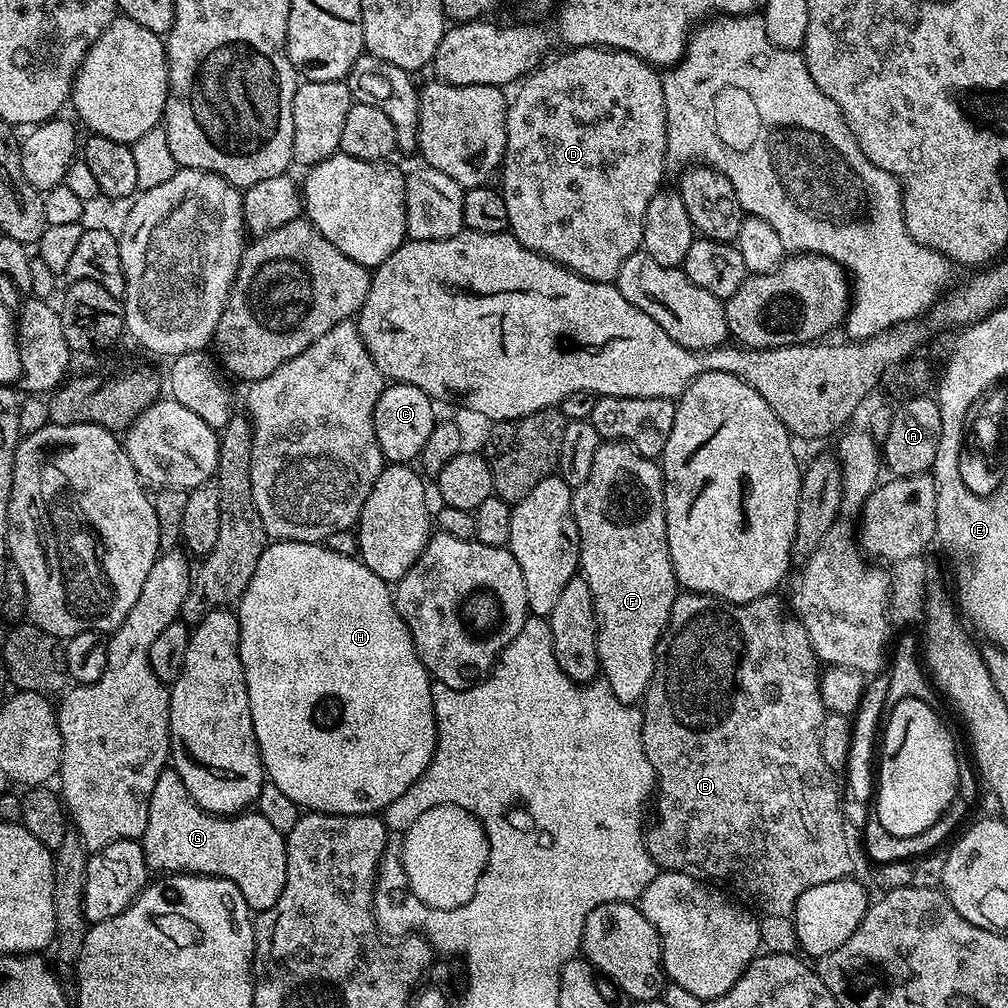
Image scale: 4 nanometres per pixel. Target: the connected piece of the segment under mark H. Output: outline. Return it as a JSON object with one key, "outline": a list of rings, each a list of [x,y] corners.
{"outline":[[[277,540],[269,543],[268,547],[264,549],[262,558],[258,558],[258,566],[254,566],[254,578],[250,578],[250,586],[246,586],[246,590],[240,599],[238,615],[240,618],[240,657],[242,658],[242,670],[246,678],[246,690],[250,698],[250,718],[254,722],[254,734],[258,742],[258,750],[264,763],[267,779],[274,786],[278,786],[278,790],[282,790],[282,794],[286,794],[286,798],[290,798],[297,808],[309,812],[325,812],[326,814],[338,814],[339,816],[370,816],[383,813],[385,808],[392,805],[398,798],[402,798],[402,794],[406,794],[406,790],[410,790],[410,786],[414,786],[419,782],[420,776],[426,770],[426,766],[430,766],[432,755],[436,749],[436,715],[434,714],[434,702],[432,701],[434,681],[428,675],[428,671],[424,669],[424,664],[420,661],[420,656],[416,652],[416,644],[408,632],[408,627],[404,625],[400,611],[396,608],[394,592],[389,581],[378,578],[378,574],[374,574],[374,570],[366,567],[356,556],[334,554],[334,550],[330,550],[323,543],[307,544],[297,540]]]}

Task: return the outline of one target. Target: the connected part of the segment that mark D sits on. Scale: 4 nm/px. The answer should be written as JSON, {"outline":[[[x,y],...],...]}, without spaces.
{"outline":[[[574,48],[565,53],[565,56],[560,56],[557,60],[549,59],[535,72],[525,76],[519,87],[515,89],[516,97],[511,97],[508,105],[506,150],[502,165],[502,176],[504,172],[502,191],[506,198],[508,227],[511,235],[515,236],[522,246],[548,256],[563,268],[569,268],[586,280],[597,280],[607,284],[615,281],[618,270],[622,270],[622,262],[626,262],[630,254],[641,251],[644,242],[646,206],[650,206],[650,198],[654,198],[656,191],[665,183],[664,164],[666,165],[668,160],[668,135],[666,134],[668,123],[664,82],[661,73],[653,65],[617,48]]]}

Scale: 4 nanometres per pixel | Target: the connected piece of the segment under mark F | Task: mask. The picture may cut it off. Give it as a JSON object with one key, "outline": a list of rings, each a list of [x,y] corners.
{"outline":[[[620,440],[601,443],[598,454],[594,454],[590,478],[586,478],[586,482],[573,491],[572,513],[580,539],[579,571],[594,598],[600,670],[608,689],[623,704],[635,705],[643,701],[644,693],[652,681],[658,649],[668,629],[670,612],[678,595],[666,538],[664,474],[661,465],[656,460],[638,454],[638,450]]]}

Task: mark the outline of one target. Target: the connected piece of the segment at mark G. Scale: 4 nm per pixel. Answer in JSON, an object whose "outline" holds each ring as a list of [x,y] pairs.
{"outline":[[[171,766],[165,767],[164,772],[158,774],[158,782],[154,782],[154,794],[150,794],[150,810],[146,814],[146,830],[138,843],[153,873],[217,876],[229,880],[242,890],[242,898],[246,898],[248,907],[256,914],[274,906],[286,886],[285,833],[274,830],[274,826],[255,810],[245,810],[234,816],[216,816],[202,810],[194,798],[190,798],[190,790],[182,786],[182,778],[178,778],[176,769]]]}

